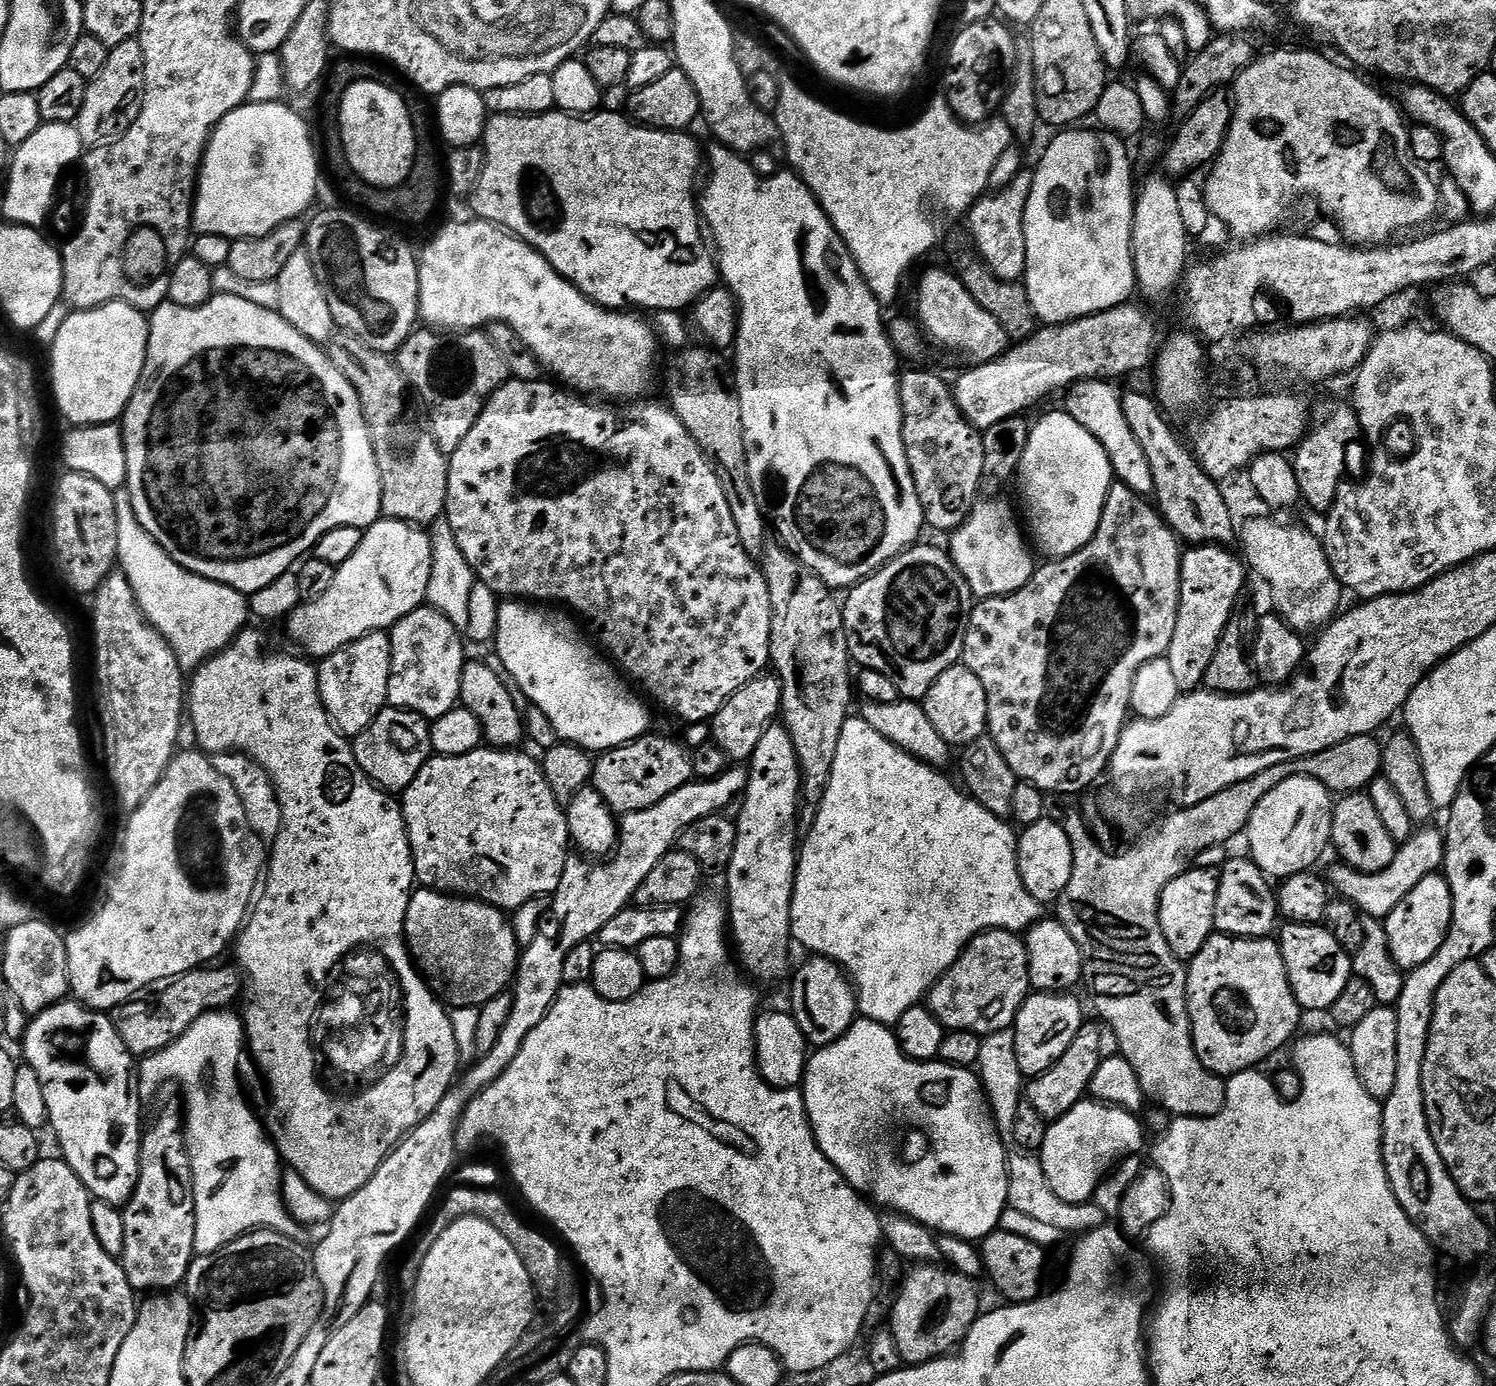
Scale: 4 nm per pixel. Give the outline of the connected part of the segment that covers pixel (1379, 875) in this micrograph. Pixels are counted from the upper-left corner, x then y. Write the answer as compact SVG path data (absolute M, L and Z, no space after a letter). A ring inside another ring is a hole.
M1424 826L1396 849L1394 862L1381 872L1359 872L1343 862L1336 862L1330 875L1330 888L1337 897L1349 900L1354 907L1359 908L1366 916L1386 918L1422 882L1422 878L1439 873L1444 867L1444 832L1441 829Z

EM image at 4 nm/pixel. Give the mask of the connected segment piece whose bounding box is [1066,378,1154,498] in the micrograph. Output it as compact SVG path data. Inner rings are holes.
M1103 378L1082 380L1079 384L1074 384L1067 389L1066 410L1074 418L1074 422L1078 422L1078 426L1090 430L1090 434L1098 438L1102 450L1106 450L1110 458L1113 477L1119 483L1130 486L1134 494L1148 498L1154 493L1154 474L1150 470L1146 453L1142 451L1138 438L1134 438L1134 433L1130 431L1130 425L1126 422L1126 414L1122 414L1122 402L1120 401L1122 392L1121 389L1116 388L1119 387L1115 383Z

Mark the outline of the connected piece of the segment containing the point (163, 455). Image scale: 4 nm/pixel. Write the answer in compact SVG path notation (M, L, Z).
M216 294L197 308L165 302L152 309L142 378L126 406L122 427L128 471L126 490L130 494L138 522L159 542L162 550L174 558L174 562L194 574L239 592L251 594L262 590L262 586L270 586L274 578L289 571L301 557L311 553L317 542L330 530L338 530L342 526L363 530L381 519L382 482L374 454L374 442L370 438L370 426L366 422L359 394L352 383L332 365L327 351L321 345L302 338L302 334L298 334L290 322L282 319L279 312L262 310L262 306L246 302L246 298Z

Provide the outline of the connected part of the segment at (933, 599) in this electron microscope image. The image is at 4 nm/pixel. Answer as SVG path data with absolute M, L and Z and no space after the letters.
M923 544L901 552L867 580L861 580L847 593L848 601L845 599L842 604L849 657L855 663L857 660L861 669L869 668L878 670L878 674L886 674L886 678L898 686L903 699L917 702L923 701L938 674L961 663L968 615L972 613L974 603L966 578L962 578L947 551L943 547Z

